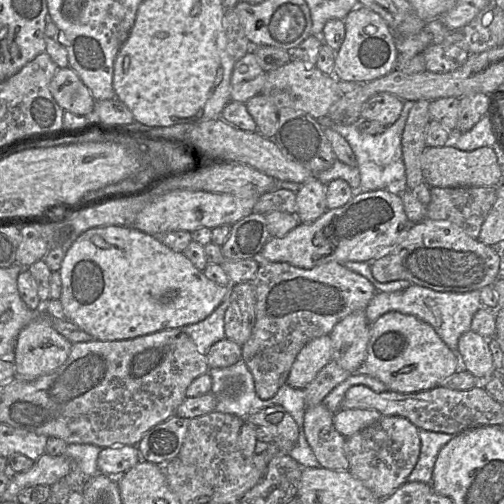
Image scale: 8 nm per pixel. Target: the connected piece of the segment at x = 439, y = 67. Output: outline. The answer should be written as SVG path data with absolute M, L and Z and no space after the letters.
M452 43L431 44L422 52L426 71L447 73L461 67L469 57L469 53Z

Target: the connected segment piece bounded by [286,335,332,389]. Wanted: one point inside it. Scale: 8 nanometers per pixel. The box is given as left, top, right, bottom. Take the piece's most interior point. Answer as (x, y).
(314, 356)

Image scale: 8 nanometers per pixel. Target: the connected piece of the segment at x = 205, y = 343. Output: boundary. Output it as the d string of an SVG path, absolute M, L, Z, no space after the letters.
M230 292L207 318L179 327L192 339L201 354L206 355L213 344L225 338L224 316L229 304Z

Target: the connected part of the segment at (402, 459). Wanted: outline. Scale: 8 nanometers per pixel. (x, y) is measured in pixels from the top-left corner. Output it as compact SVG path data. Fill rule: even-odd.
M383 416L378 422L346 438L348 471L359 479L380 500L390 496L408 481L419 459L419 429L401 416Z

